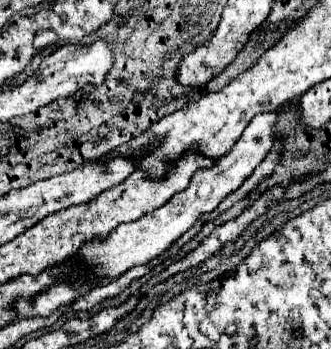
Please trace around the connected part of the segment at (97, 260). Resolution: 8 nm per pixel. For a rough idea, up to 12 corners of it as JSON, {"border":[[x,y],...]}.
{"border":[[279,111],[241,139],[185,191],[119,225],[75,257],[97,285],[161,255],[213,211],[271,151]]}

